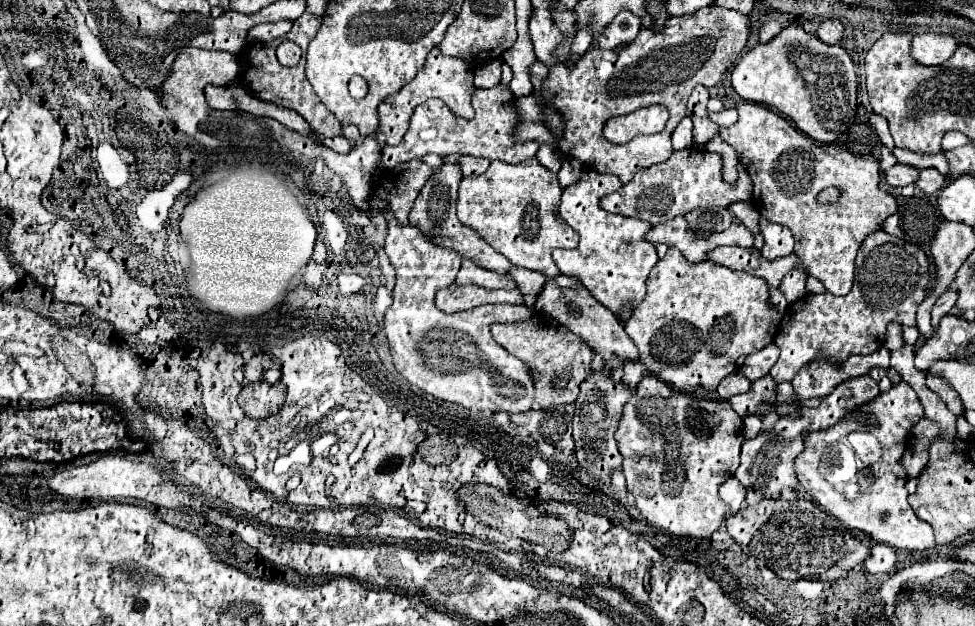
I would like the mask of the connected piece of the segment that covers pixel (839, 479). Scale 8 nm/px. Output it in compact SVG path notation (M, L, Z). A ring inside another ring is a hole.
M902 380L886 393L880 393L874 401L858 407L856 411L874 415L878 425L862 423L858 421L858 415L848 413L834 427L820 433L808 433L806 449L796 457L796 463L794 463L798 481L802 481L802 487L830 515L834 515L836 519L840 519L852 529L864 531L876 543L884 543L900 551L922 553L922 551L932 549L936 545L934 531L928 523L920 521L910 509L906 501L908 475L906 475L906 469L902 467L902 457L908 449L908 439L912 435L912 429L924 417L922 403L918 401L915 391ZM860 429L870 431L882 443L882 449L884 449L882 459L874 465L862 465L862 461L854 457L854 449L850 447L846 439L850 431L860 431ZM846 457L850 459L848 463L846 463Z

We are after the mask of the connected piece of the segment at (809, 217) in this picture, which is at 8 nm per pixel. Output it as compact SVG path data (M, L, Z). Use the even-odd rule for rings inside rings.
M742 103L738 107L738 121L732 127L720 127L718 135L744 161L754 181L752 203L758 213L792 231L796 253L806 273L820 279L832 295L850 293L854 259L862 241L870 233L880 231L884 221L896 213L894 197L878 187L878 161L870 155L856 157L836 145L818 145L792 127L790 121L754 103ZM828 187L836 187L840 197L830 207L822 207L816 197Z

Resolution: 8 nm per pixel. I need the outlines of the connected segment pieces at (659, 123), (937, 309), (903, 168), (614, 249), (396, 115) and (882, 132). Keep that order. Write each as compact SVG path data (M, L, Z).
M652 105L646 109L638 109L630 115L614 117L604 127L604 137L612 143L626 143L640 133L660 133L668 121L668 113L662 105Z
M948 289L942 297L938 297L938 301L936 301L934 309L932 309L932 325L934 325L934 329L936 329L938 321L940 321L946 313L950 313L950 309L952 309L954 303L956 303L956 299L958 299L958 293L956 293L954 289Z
M896 163L892 169L888 169L884 173L886 177L886 183L892 185L892 187L904 187L904 185L910 185L918 179L918 169L910 169L908 165L900 165Z
M588 173L578 183L570 185L562 193L560 201L560 217L580 235L580 243L576 249L554 249L552 259L558 265L562 275L576 277L590 295L600 301L610 311L618 311L618 305L632 303L632 307L642 301L646 295L646 279L650 269L656 265L658 255L656 247L642 241L646 235L646 229L650 229L650 223L622 217L608 213L600 209L598 201L614 193L620 185L620 181L614 175L600 175L600 173Z
M434 49L432 53L428 53L424 67L418 71L418 75L404 85L398 93L386 97L386 101L382 101L382 105L378 105L378 113L380 113L380 127L378 131L386 137L388 145L398 145L404 137L404 133L408 131L410 125L410 117L414 113L414 109L424 103L430 97L438 97L446 103L446 107L456 115L456 117L464 117L464 119L472 119L474 117L474 109L470 105L472 93L474 93L474 73L468 69L468 65L462 59L456 57L444 57L442 53L438 53L438 49Z
M872 113L872 115L870 115L870 125L876 129L876 133L881 143L892 151L895 144L886 119L880 115L876 115L876 113Z

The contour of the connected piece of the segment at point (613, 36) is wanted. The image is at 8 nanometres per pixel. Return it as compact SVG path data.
M624 9L622 13L618 13L612 23L600 33L600 37L596 39L596 47L598 49L614 49L618 45L628 45L636 39L638 31L642 27L642 21L638 15L634 15L632 11Z

